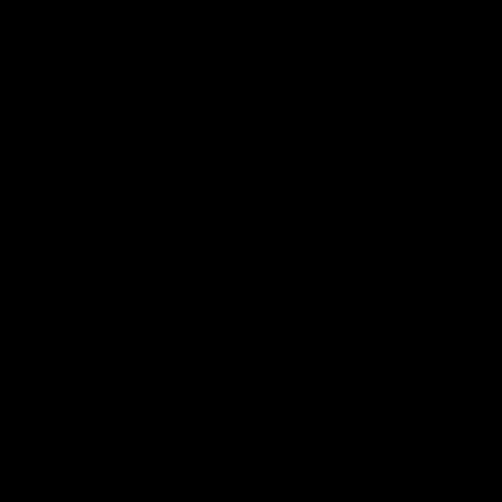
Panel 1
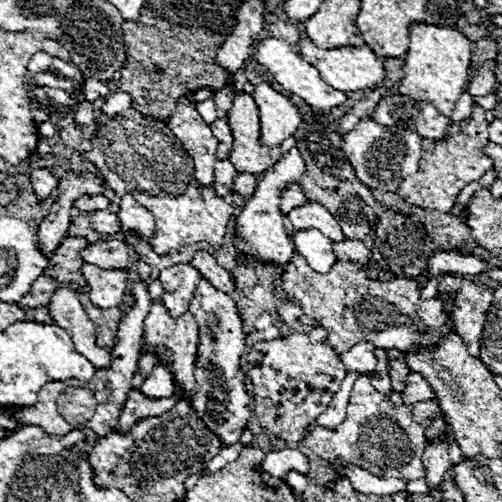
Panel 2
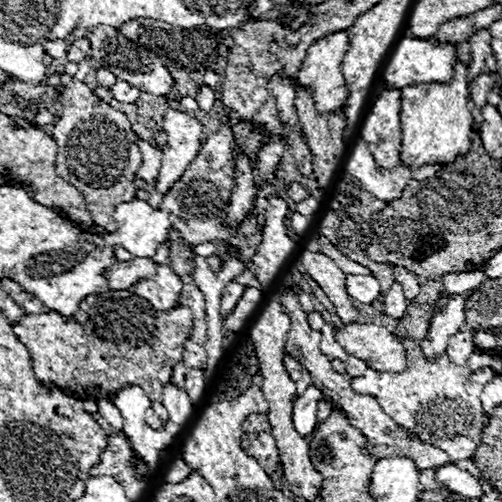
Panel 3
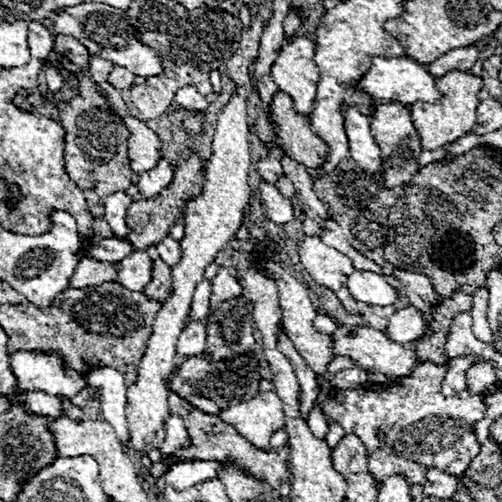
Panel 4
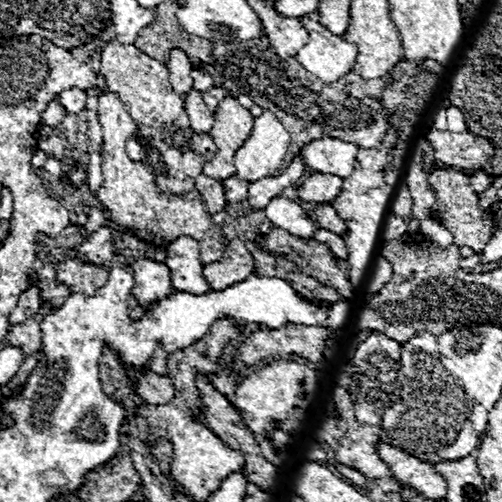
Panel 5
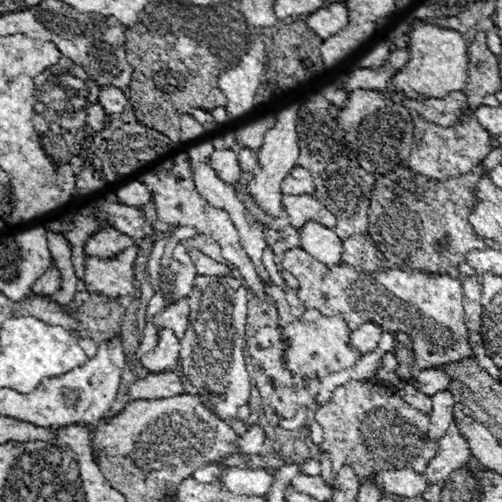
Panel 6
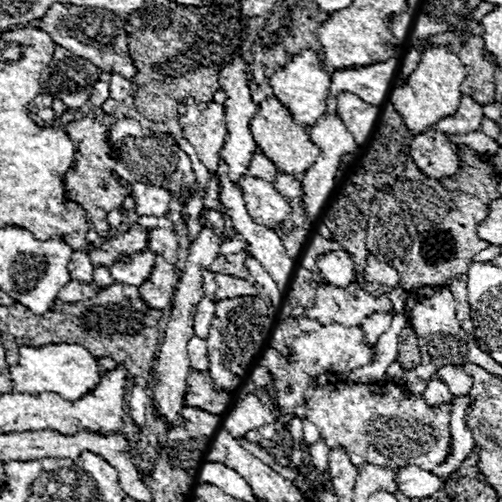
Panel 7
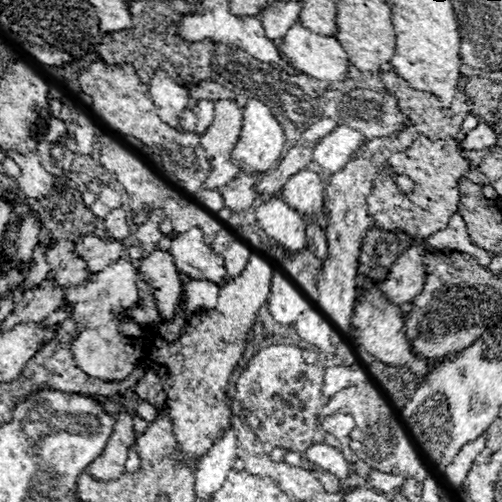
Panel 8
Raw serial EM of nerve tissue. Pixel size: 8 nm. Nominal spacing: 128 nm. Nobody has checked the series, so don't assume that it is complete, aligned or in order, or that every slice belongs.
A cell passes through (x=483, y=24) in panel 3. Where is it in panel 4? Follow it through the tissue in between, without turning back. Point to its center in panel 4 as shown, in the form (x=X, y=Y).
(x=463, y=59)

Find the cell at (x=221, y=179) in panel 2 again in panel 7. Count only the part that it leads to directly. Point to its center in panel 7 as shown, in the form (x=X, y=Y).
(x=266, y=207)

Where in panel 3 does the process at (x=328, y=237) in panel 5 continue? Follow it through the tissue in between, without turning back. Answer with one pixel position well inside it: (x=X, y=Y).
(x=410, y=285)

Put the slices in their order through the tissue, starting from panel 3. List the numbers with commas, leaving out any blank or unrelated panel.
3, 4, 7, 6, 2, 8, 5

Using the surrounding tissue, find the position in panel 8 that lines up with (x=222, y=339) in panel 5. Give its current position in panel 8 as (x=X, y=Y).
(x=223, y=323)

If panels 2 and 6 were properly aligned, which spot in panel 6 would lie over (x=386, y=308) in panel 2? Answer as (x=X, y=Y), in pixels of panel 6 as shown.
(x=381, y=298)

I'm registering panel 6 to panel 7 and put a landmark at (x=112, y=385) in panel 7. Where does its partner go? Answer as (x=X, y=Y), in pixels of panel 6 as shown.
(x=97, y=373)

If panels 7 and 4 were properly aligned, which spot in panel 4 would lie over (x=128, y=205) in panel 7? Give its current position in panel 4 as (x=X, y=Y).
(x=125, y=198)

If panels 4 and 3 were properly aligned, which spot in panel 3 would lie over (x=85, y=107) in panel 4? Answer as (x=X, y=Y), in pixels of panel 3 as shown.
(x=88, y=122)

